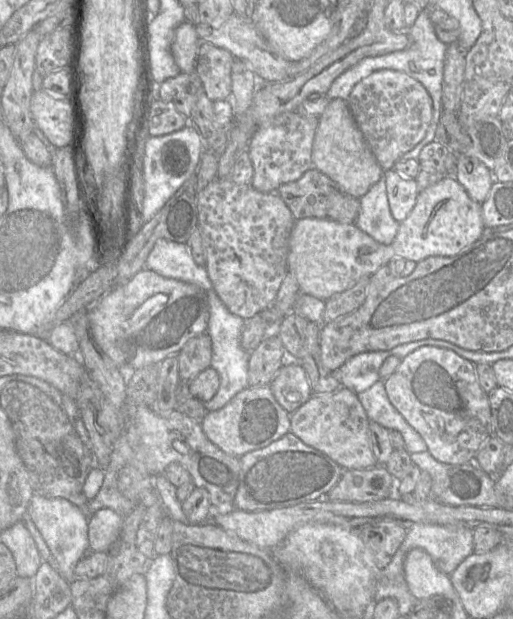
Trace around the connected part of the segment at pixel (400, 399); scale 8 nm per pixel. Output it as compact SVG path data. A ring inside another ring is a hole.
M423 346L405 356L398 368L384 380L391 404L420 434L429 453L439 462L449 465L474 463L485 442L493 436L489 395L481 388L476 365L450 349Z

